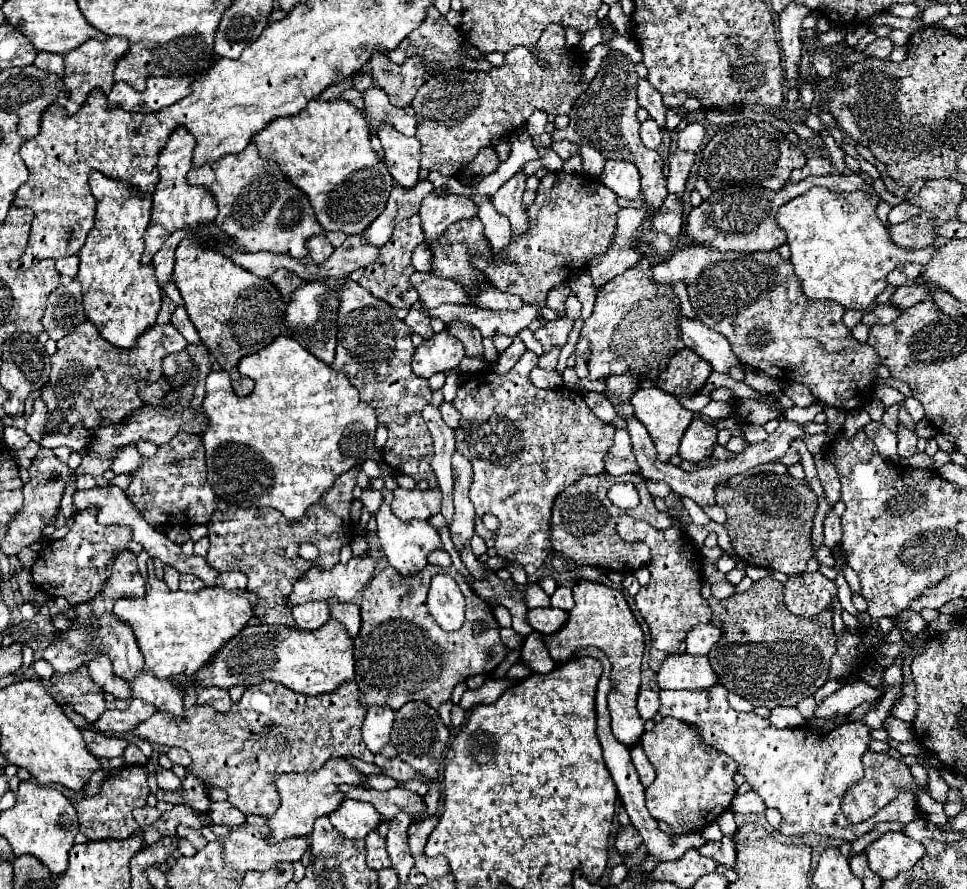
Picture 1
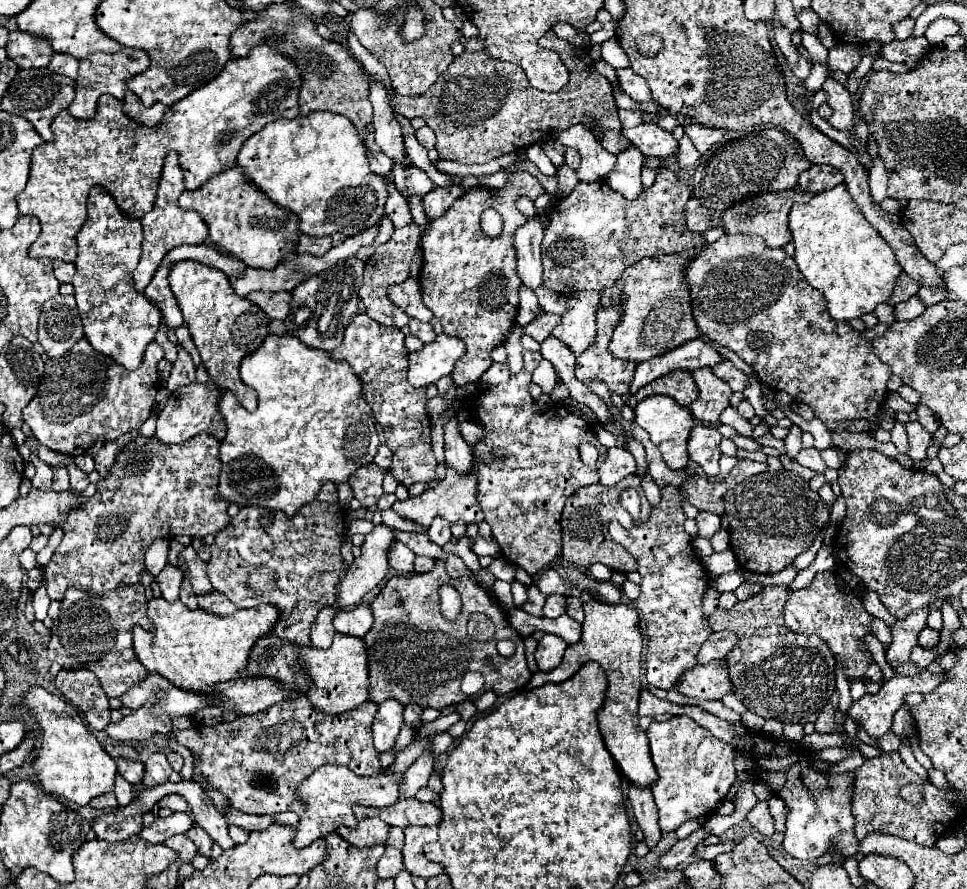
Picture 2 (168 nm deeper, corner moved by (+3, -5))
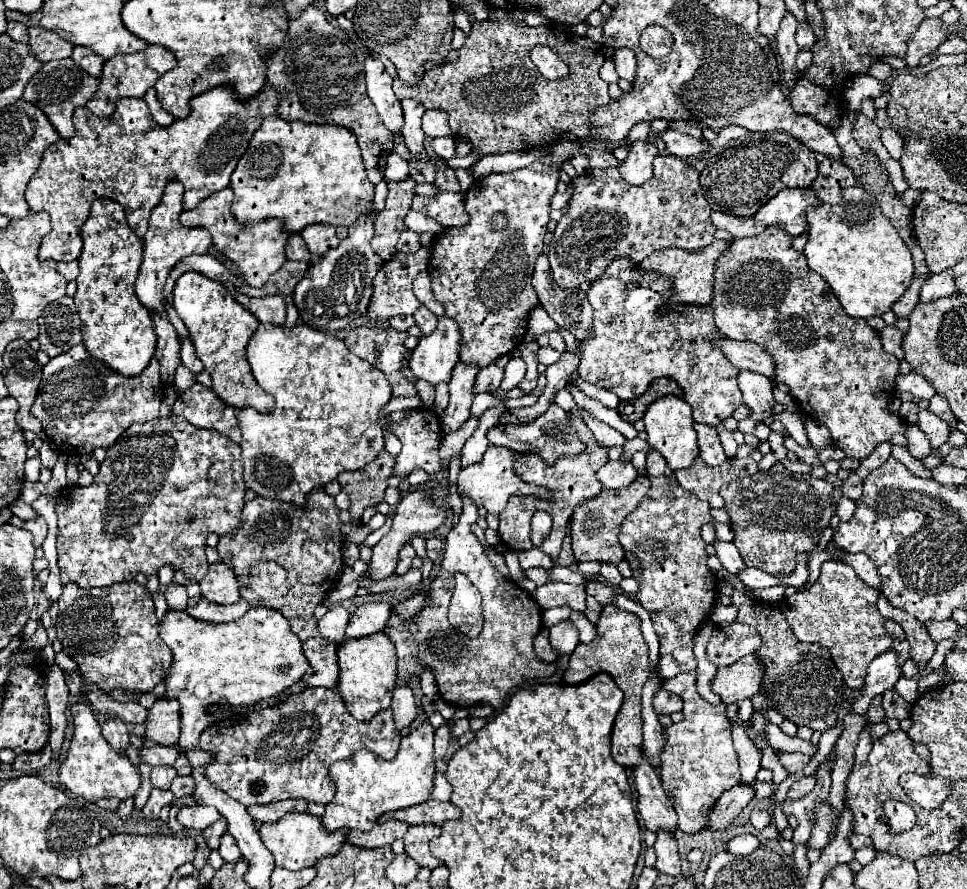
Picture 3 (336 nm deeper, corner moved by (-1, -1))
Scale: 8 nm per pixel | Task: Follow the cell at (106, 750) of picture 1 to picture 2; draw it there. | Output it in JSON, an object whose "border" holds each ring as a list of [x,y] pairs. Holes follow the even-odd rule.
{"border":[[[107,744],[105,750],[107,750],[107,754],[113,756],[113,758],[125,756],[125,758],[131,758],[131,760],[141,760],[139,752],[137,752],[133,746],[127,746],[127,744],[115,744],[115,746],[113,746],[113,744]]]}

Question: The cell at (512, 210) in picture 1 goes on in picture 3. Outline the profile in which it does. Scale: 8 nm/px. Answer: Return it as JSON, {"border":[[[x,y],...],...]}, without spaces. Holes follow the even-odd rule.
{"border":[[[545,254],[537,256],[533,270],[533,288],[539,296],[539,304],[547,314],[565,330],[573,332],[577,338],[583,336],[583,330],[591,326],[593,310],[587,302],[583,290],[561,290],[549,270],[549,260]]]}

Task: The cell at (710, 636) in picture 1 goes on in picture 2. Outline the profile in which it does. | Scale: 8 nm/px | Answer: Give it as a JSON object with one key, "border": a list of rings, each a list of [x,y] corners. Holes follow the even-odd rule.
{"border":[[[723,630],[723,632],[713,632],[701,646],[697,660],[699,664],[709,664],[711,660],[721,660],[729,654],[729,650],[733,650],[737,646],[739,638],[737,634],[733,634],[731,630]]]}

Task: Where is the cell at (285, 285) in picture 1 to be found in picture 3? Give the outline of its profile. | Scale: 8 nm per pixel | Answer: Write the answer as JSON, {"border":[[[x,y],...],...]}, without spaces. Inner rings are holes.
{"border":[[[231,290],[231,294],[235,296],[235,300],[243,306],[247,306],[247,310],[251,310],[263,324],[277,324],[281,326],[285,322],[285,314],[287,314],[287,304],[285,304],[285,296],[263,296],[263,298],[251,298],[241,294],[239,290]]]}

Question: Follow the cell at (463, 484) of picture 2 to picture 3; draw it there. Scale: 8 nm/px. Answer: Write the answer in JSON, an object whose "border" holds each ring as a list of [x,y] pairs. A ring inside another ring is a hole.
{"border":[[[489,446],[487,452],[483,454],[481,462],[475,462],[475,464],[459,470],[457,494],[471,498],[479,508],[485,508],[489,514],[501,514],[501,510],[505,510],[505,504],[511,494],[537,494],[541,498],[551,498],[551,494],[547,490],[537,490],[535,486],[529,486],[529,484],[521,482],[521,478],[515,476],[513,458],[515,458],[515,454],[509,448]]]}

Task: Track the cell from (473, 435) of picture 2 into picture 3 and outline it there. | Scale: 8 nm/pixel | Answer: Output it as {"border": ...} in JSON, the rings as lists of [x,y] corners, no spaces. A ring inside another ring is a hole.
{"border":[[[551,404],[545,414],[541,414],[535,422],[529,422],[525,426],[495,424],[493,428],[489,428],[487,438],[489,438],[489,444],[507,446],[507,448],[517,450],[517,452],[519,450],[537,450],[547,462],[561,456],[561,454],[579,454],[585,450],[585,444],[577,438],[577,434],[573,434],[573,430],[569,430],[567,412],[561,410],[557,404]]]}

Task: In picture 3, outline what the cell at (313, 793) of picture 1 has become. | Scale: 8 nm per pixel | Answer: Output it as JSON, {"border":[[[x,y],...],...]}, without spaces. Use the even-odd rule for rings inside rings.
{"border":[[[429,722],[417,726],[401,740],[401,748],[395,760],[383,760],[369,750],[359,750],[353,758],[339,760],[329,766],[329,778],[337,792],[333,802],[325,804],[323,828],[327,832],[341,828],[361,832],[371,830],[381,814],[425,802],[433,790],[433,774],[433,728]]]}

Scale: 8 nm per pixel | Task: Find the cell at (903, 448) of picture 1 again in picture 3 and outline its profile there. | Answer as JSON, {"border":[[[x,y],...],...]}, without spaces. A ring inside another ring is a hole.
{"border":[[[919,410],[919,428],[929,436],[929,442],[931,442],[931,448],[933,450],[937,450],[941,444],[947,442],[949,426],[947,426],[947,422],[943,422],[933,412]]]}

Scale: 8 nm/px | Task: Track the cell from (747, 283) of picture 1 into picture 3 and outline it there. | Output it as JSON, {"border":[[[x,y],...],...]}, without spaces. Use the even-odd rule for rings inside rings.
{"border":[[[769,226],[765,228],[759,236],[753,236],[753,238],[737,238],[729,244],[729,248],[723,252],[723,256],[715,262],[715,284],[713,284],[713,298],[711,298],[711,306],[713,306],[713,312],[715,312],[715,326],[717,330],[725,336],[725,338],[731,338],[731,340],[743,340],[743,342],[755,342],[755,344],[761,344],[773,358],[775,362],[775,376],[773,376],[773,382],[775,384],[785,384],[789,386],[791,390],[791,396],[805,408],[807,406],[807,414],[809,418],[825,424],[831,432],[831,438],[833,438],[833,444],[837,448],[841,448],[845,452],[845,456],[849,458],[857,458],[857,460],[863,460],[867,458],[873,448],[881,442],[889,442],[891,436],[895,432],[901,432],[905,430],[905,422],[901,422],[901,418],[897,418],[895,414],[889,412],[889,402],[895,394],[895,378],[899,374],[899,358],[885,352],[883,346],[881,346],[881,338],[879,338],[879,332],[873,330],[865,320],[859,320],[859,318],[849,318],[843,310],[841,310],[841,304],[837,302],[837,296],[833,294],[833,290],[829,288],[829,284],[825,282],[825,278],[821,278],[819,274],[813,274],[813,270],[809,270],[807,262],[805,262],[805,256],[803,252],[795,252],[793,246],[791,246],[791,238],[789,234],[783,232],[783,228],[777,228],[777,226]]]}

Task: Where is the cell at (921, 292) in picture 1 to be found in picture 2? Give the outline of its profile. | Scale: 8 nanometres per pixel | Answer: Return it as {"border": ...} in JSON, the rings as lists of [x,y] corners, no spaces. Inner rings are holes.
{"border":[[[923,286],[923,288],[919,290],[919,296],[923,298],[923,304],[931,306],[931,304],[941,302],[943,298],[949,298],[949,290],[947,290],[947,286],[941,286],[941,288],[937,288],[937,286],[925,288],[925,286]]]}

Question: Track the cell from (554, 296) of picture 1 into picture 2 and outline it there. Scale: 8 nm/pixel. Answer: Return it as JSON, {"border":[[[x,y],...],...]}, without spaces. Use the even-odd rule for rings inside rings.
{"border":[[[541,314],[533,320],[533,326],[527,326],[523,332],[533,336],[537,342],[543,342],[545,338],[551,336],[551,330],[561,322],[561,316],[555,314]]]}

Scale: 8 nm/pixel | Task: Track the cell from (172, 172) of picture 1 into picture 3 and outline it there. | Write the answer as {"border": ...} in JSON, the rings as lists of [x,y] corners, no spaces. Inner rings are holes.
{"border":[[[173,180],[165,186],[163,198],[157,204],[157,208],[153,208],[147,234],[143,236],[145,254],[143,254],[143,264],[139,268],[139,276],[135,282],[135,294],[139,302],[147,308],[161,310],[161,290],[163,290],[169,270],[177,264],[177,260],[189,254],[205,254],[207,248],[211,246],[209,232],[205,232],[203,228],[187,228],[179,224],[181,210],[183,210],[183,184],[179,180]]]}

